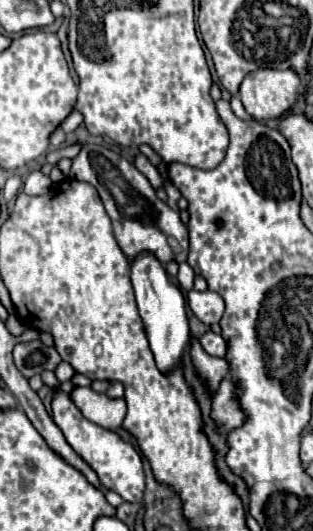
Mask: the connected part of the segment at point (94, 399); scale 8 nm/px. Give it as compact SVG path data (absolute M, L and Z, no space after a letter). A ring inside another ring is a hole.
M77 388L71 392L73 402L83 412L83 416L103 428L117 430L125 418L125 400L109 398L107 394L95 392L93 388Z

